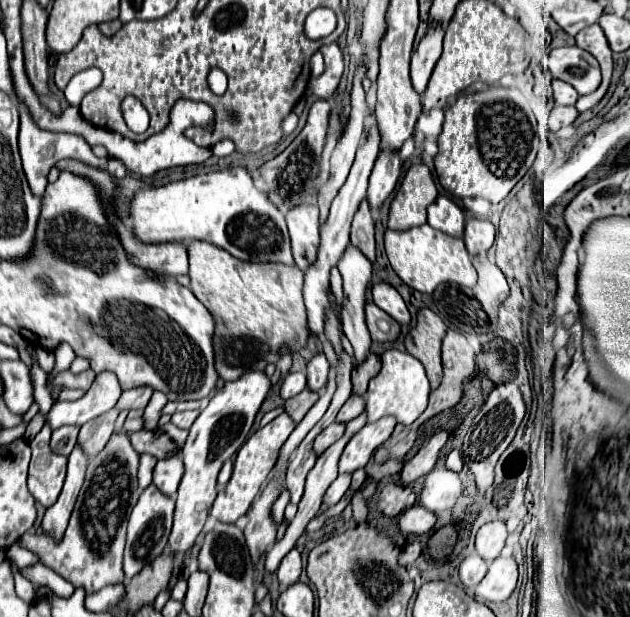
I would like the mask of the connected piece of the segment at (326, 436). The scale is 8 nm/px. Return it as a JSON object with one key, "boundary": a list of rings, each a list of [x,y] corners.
{"boundary":[[[333,422],[331,426],[327,426],[317,438],[315,438],[315,442],[313,442],[313,450],[315,450],[315,454],[319,456],[319,454],[323,454],[333,442],[337,442],[341,436],[345,434],[345,424],[337,424],[337,422]]]}

